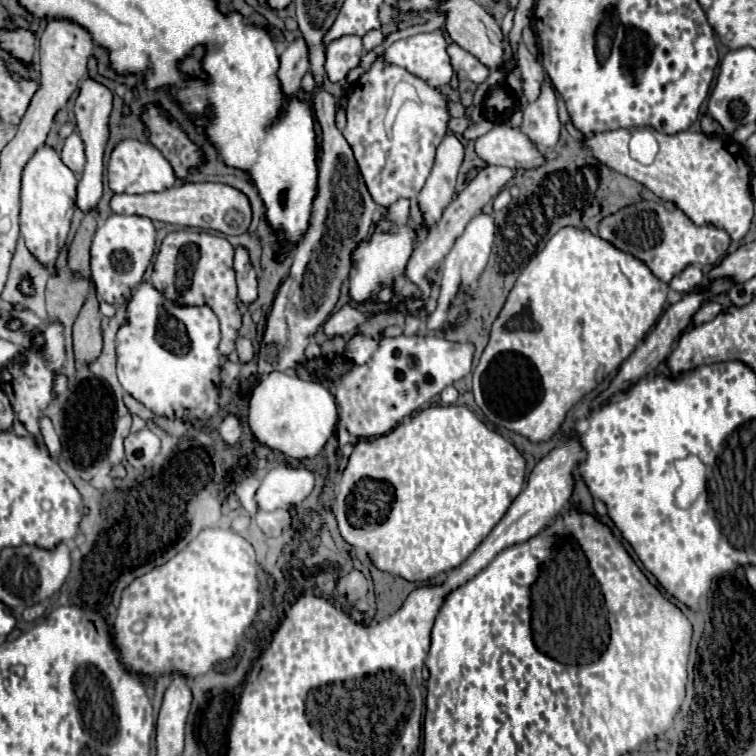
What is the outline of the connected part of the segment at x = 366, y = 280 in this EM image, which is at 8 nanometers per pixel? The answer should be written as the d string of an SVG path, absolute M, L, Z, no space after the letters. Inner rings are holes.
M398 200L388 208L388 216L382 222L376 222L376 232L370 240L364 240L352 254L354 272L350 274L350 296L358 302L388 302L392 296L390 284L394 278L404 276L404 264L414 248L414 232L408 228L408 200Z

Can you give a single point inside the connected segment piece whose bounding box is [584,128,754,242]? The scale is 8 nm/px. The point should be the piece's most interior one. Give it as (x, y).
(708, 178)

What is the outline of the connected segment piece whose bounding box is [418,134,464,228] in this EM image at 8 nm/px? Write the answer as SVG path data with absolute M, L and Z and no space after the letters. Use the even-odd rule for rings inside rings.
M448 134L438 146L434 168L418 194L418 206L422 212L424 228L436 226L442 218L444 208L452 202L462 158L464 158L462 142L454 134Z

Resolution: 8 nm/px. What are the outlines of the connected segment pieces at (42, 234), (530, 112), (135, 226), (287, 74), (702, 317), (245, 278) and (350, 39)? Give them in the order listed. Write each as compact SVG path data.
M48 146L38 148L22 172L20 232L32 256L54 274L58 272L56 258L66 244L70 222L76 210L76 186L78 186L78 180L74 172L68 166L64 166L60 160L60 154Z
M544 82L540 98L526 106L522 112L522 130L538 146L552 148L560 138L560 128L562 124L558 120L554 88L548 82Z
M112 214L104 222L104 226L98 226L92 240L90 260L96 292L112 306L124 304L128 296L132 296L136 284L142 282L142 276L154 256L154 246L156 246L156 228L150 218Z
M298 38L292 42L282 54L280 54L280 68L278 68L278 80L282 94L286 98L294 98L300 90L300 80L308 72L308 48L304 48L304 40Z
M704 302L704 304L698 308L698 312L694 314L692 322L694 322L694 324L704 324L704 322L712 320L720 310L722 310L722 306L720 306L718 302Z
M244 246L236 248L234 270L236 270L236 280L238 280L238 298L244 304L252 304L258 296L258 280L256 280L254 266L250 264L250 252Z
M342 36L326 48L326 76L332 82L344 82L346 74L360 64L364 54L360 36Z

